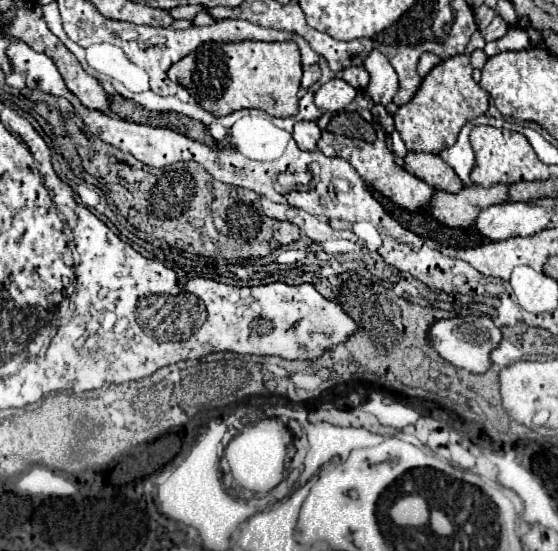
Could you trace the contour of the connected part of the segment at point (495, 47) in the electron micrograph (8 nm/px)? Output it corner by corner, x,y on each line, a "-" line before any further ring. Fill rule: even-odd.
508,28
508,32
502,38
488,42
484,47
484,52
486,56
494,56
506,50
526,50
526,48
530,48
528,32
524,32
522,28

